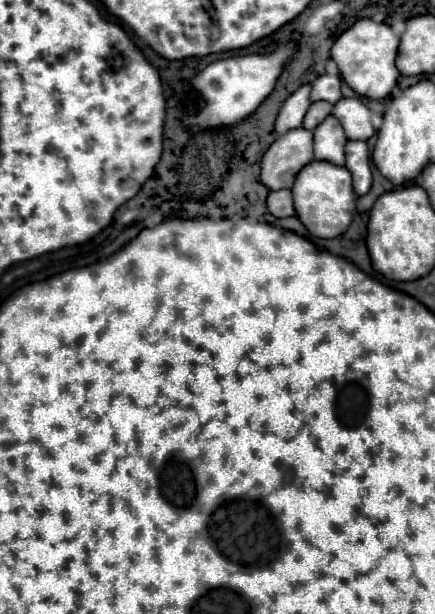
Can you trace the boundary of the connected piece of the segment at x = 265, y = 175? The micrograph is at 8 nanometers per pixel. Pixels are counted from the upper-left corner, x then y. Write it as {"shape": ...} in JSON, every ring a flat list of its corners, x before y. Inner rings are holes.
{"shape":[[291,129,265,151,261,161,261,181,269,191,291,189,297,173,313,161,311,131]]}

